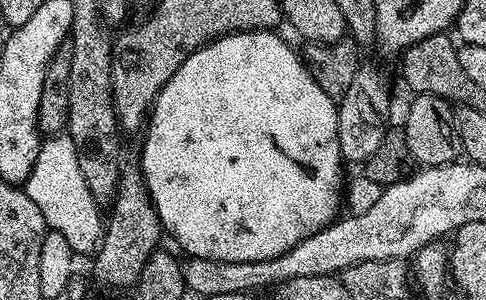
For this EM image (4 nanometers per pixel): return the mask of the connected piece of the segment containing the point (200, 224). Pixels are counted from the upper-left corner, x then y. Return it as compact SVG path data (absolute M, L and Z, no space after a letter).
M254 29L248 33L230 33L218 37L203 45L161 87L155 96L155 104L149 110L145 121L147 134L143 137L143 161L141 168L143 178L147 181L147 190L151 193L151 201L162 223L166 236L172 237L187 257L201 259L217 259L225 263L249 263L250 261L268 261L309 239L317 231L327 228L341 213L341 198L345 193L345 162L341 155L339 142L339 110L336 98L325 95L321 87L317 87L317 79L307 70L306 64L295 49L287 41L278 37L278 32L270 29Z

